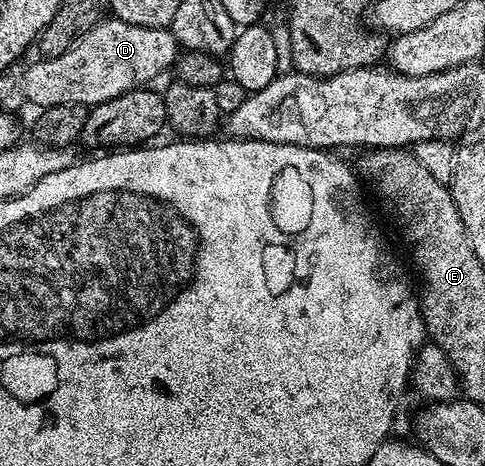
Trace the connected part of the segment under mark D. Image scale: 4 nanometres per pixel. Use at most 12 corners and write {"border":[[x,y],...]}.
{"border":[[103,18],[23,76],[44,110],[92,106],[172,69],[169,28]]}

